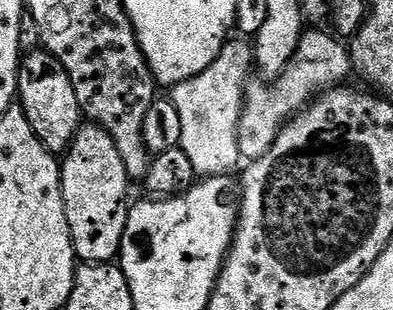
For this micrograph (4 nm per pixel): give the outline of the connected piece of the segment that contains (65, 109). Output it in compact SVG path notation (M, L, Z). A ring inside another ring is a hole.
M35 51L23 54L20 63L18 105L24 110L30 127L34 127L34 135L38 135L38 139L53 155L63 154L80 130L82 110L78 95L70 83L66 67L62 67L62 63L53 53Z

